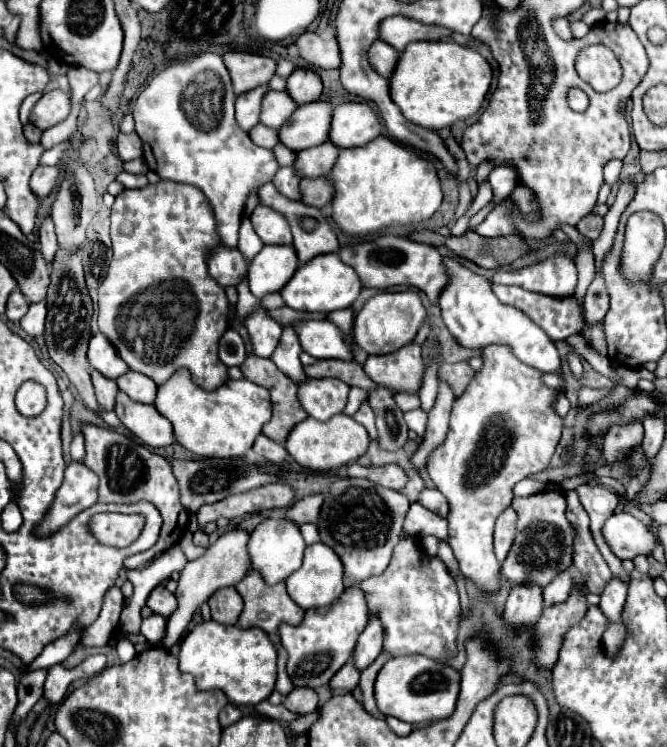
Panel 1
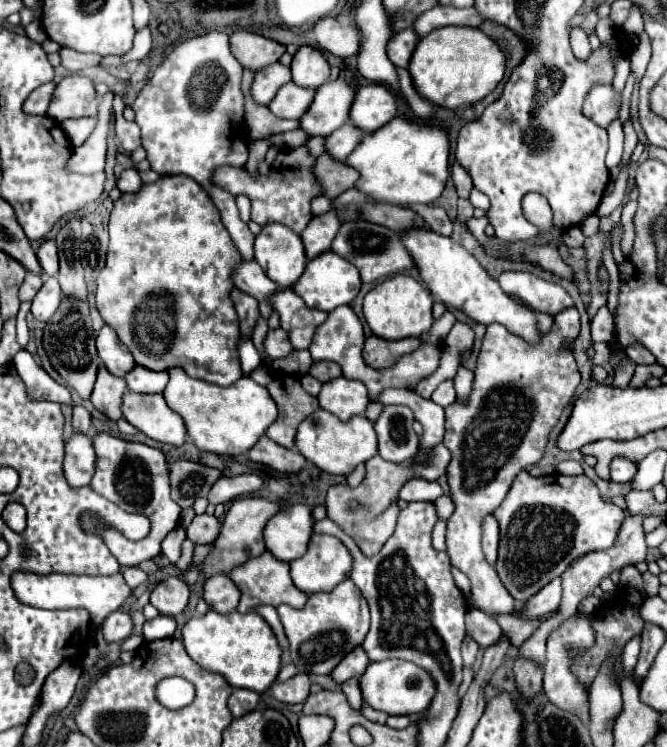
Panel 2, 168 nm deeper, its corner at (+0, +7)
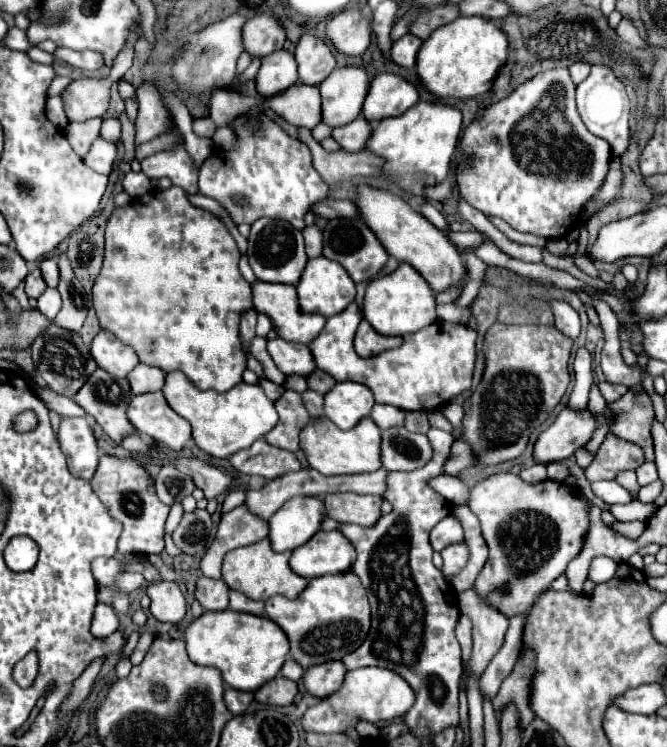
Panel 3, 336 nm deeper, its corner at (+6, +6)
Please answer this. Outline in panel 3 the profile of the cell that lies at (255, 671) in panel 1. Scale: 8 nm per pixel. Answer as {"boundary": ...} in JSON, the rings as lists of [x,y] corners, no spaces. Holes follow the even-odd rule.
{"boundary":[[[203,612],[185,630],[185,644],[191,662],[213,666],[221,670],[225,684],[235,690],[259,690],[265,682],[275,678],[287,660],[289,642],[275,622],[263,616],[245,612]]]}

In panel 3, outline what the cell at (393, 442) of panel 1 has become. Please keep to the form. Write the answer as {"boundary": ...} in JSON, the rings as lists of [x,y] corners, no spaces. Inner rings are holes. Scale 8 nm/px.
{"boundary":[[[395,426],[381,432],[381,464],[385,470],[415,470],[431,458],[431,446],[425,436]]]}

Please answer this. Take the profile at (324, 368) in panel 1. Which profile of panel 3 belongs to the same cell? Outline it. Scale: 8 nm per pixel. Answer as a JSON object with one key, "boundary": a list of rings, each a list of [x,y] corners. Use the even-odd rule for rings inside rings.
{"boundary":[[[317,368],[315,372],[311,372],[311,376],[307,376],[307,386],[319,394],[325,394],[335,386],[335,378],[331,378],[331,374]]]}

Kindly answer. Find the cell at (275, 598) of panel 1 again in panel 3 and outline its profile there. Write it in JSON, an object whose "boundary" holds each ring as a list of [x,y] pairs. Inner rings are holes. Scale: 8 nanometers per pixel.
{"boundary":[[[263,538],[263,542],[255,542],[251,546],[243,546],[243,548],[237,548],[237,550],[231,550],[225,554],[223,580],[231,590],[249,596],[251,600],[265,602],[271,596],[297,598],[303,592],[303,588],[307,586],[307,580],[297,576],[289,568],[289,556],[291,556],[291,552],[281,552],[281,554],[273,552],[269,540]]]}

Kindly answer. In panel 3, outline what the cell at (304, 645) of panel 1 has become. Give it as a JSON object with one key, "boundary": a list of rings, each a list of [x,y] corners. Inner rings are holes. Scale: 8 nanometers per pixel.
{"boundary":[[[353,572],[327,574],[311,580],[299,598],[269,598],[265,602],[267,616],[281,626],[291,644],[291,658],[305,670],[315,664],[341,660],[345,654],[357,650],[371,626],[369,602],[365,588]]]}

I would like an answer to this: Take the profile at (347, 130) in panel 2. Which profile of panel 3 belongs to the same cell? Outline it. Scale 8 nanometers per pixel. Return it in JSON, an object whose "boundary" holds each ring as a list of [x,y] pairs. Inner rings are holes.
{"boundary":[[[355,118],[353,122],[345,124],[345,126],[339,126],[339,128],[333,128],[331,136],[335,138],[335,142],[347,150],[347,152],[361,152],[369,134],[373,130],[373,124],[365,122],[365,118]]]}

